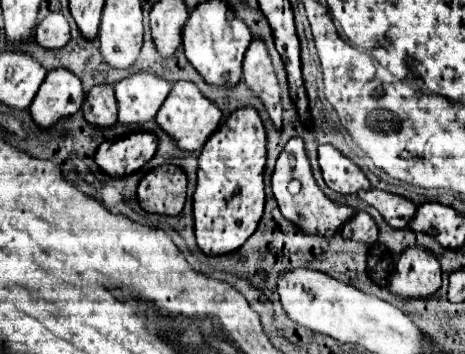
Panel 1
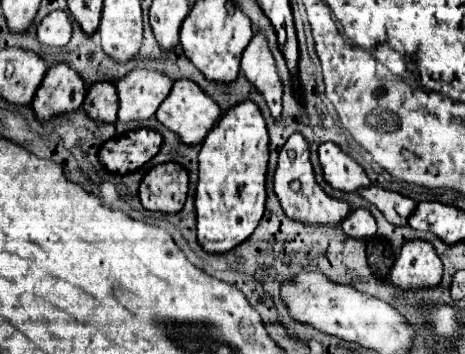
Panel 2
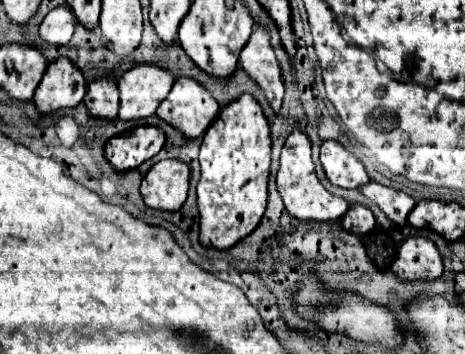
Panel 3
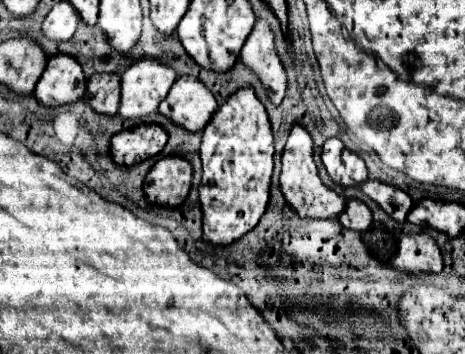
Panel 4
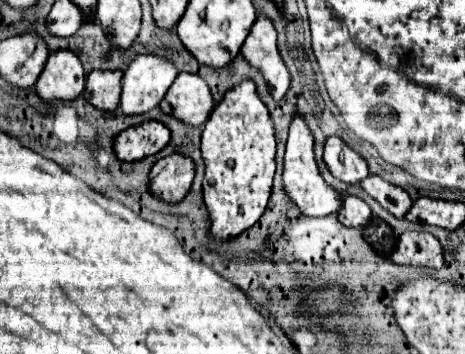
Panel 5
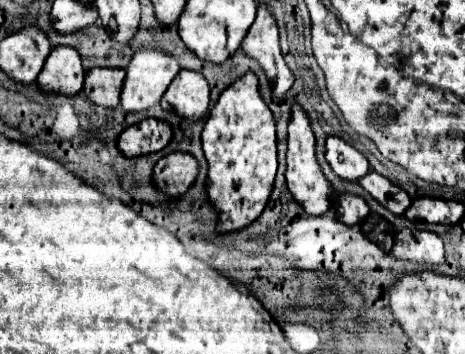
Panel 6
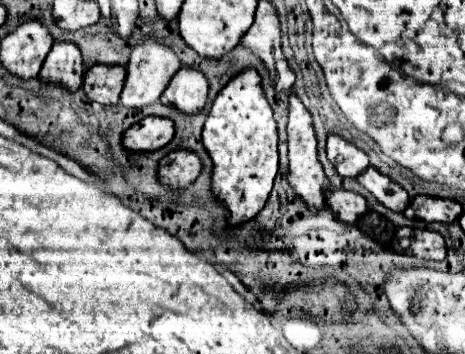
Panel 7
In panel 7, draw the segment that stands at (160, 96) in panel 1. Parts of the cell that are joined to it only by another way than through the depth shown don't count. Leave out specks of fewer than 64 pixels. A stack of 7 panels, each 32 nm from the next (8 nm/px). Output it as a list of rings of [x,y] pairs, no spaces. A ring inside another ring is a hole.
[[[144,28],[144,38],[140,44],[132,48],[132,54],[128,60],[128,74],[126,74],[124,90],[120,94],[120,102],[128,108],[144,108],[156,102],[180,66],[182,64],[176,52],[172,52],[172,48],[164,48],[164,44],[160,44],[160,40],[156,38],[154,30]]]

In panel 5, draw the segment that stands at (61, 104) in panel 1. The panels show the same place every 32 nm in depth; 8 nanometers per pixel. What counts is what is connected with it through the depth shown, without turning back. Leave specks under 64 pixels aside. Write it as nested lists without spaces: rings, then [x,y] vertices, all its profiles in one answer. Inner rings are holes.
[[[60,48],[50,52],[46,66],[36,82],[36,92],[44,100],[72,100],[84,90],[84,68],[76,52]]]

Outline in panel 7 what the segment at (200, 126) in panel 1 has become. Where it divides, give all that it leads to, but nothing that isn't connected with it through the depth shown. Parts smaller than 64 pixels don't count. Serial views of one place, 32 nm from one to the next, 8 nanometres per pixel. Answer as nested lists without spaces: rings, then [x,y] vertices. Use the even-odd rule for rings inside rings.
[[[182,66],[162,92],[160,102],[176,106],[180,112],[194,114],[206,106],[206,94],[208,82],[204,80],[204,74],[196,72],[196,68]]]

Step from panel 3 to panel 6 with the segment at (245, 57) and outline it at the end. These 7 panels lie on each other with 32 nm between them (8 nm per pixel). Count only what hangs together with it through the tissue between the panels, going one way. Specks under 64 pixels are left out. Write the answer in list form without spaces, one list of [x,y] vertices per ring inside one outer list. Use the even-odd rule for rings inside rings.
[[[268,4],[258,6],[256,20],[242,40],[242,48],[266,70],[276,96],[282,96],[290,90],[290,86],[294,84],[294,74],[286,66],[280,52],[280,32],[272,12],[268,12]]]

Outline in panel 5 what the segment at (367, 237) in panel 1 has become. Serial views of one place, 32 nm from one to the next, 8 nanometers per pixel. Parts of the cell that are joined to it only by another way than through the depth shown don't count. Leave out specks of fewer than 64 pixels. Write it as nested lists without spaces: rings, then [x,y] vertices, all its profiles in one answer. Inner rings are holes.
[[[344,196],[344,206],[338,212],[338,220],[344,226],[366,226],[370,220],[370,208],[362,198]]]

